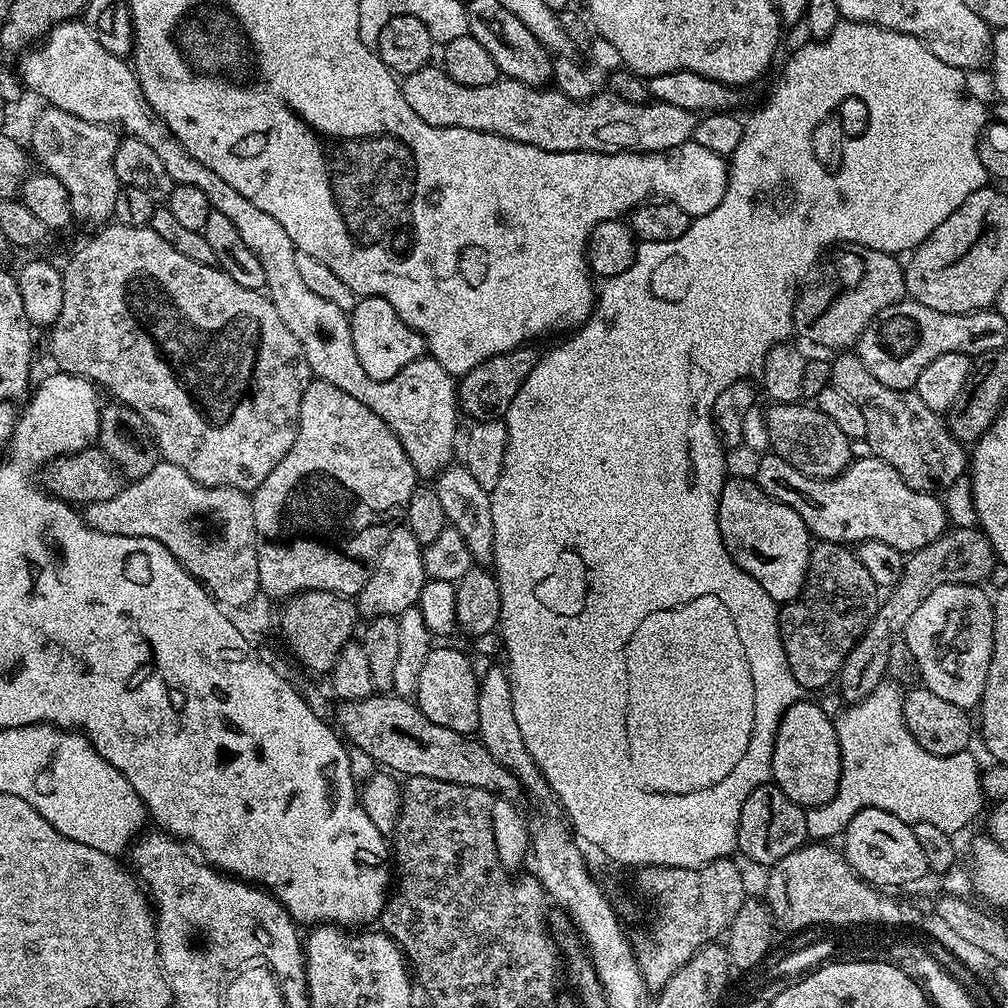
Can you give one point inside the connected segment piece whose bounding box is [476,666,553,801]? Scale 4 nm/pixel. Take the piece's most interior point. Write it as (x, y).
(497, 729)

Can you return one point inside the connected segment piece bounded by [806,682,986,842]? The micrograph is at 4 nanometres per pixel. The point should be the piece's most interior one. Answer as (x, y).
(883, 767)

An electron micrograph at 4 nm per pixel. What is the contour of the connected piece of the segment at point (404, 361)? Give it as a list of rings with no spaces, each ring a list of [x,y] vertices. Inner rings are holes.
[[[365,296],[357,299],[350,313],[352,337],[354,338],[354,354],[358,354],[358,362],[362,362],[362,370],[375,380],[389,380],[402,370],[402,366],[410,366],[418,357],[425,355],[424,339],[415,332],[386,302],[386,298]]]

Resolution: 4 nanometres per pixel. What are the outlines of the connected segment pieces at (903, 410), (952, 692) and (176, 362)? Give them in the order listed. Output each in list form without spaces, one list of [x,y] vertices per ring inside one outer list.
[[[844,350],[837,356],[840,357],[831,361],[830,384],[842,390],[846,398],[852,399],[866,417],[864,440],[868,444],[867,451],[894,466],[902,482],[914,490],[944,494],[947,488],[954,487],[960,475],[966,472],[966,448],[952,436],[945,417],[941,413],[939,416],[919,396],[919,391],[894,390],[890,386],[882,386],[882,382],[878,382],[878,378],[866,370],[855,351]]]
[[[975,584],[939,586],[918,607],[902,635],[916,659],[916,671],[919,679],[924,679],[921,680],[923,687],[938,694],[938,698],[946,698],[946,702],[954,702],[954,706],[965,710],[975,709],[980,703],[994,650],[993,597],[989,593],[987,596],[982,589]]]
[[[115,222],[109,223],[109,228],[104,228],[97,234],[93,240],[88,240],[72,257],[68,260],[68,265],[63,265],[64,277],[64,301],[62,302],[61,314],[56,320],[52,332],[52,356],[56,359],[56,368],[61,372],[68,372],[71,376],[84,376],[87,380],[95,382],[101,389],[104,388],[108,392],[113,392],[115,399],[121,404],[128,405],[139,414],[140,417],[148,423],[148,428],[152,432],[153,438],[156,439],[156,446],[160,449],[161,457],[167,463],[174,466],[182,466],[182,470],[186,470],[186,474],[190,474],[190,478],[194,478],[198,483],[205,484],[207,488],[237,488],[246,493],[253,493],[256,487],[262,482],[266,482],[266,474],[270,474],[270,470],[274,470],[274,466],[278,466],[278,462],[282,462],[282,458],[286,458],[286,454],[290,450],[290,446],[294,446],[296,435],[298,434],[298,426],[300,425],[300,407],[302,406],[302,394],[308,389],[310,383],[310,373],[308,363],[302,354],[302,346],[298,342],[298,338],[294,338],[294,334],[290,334],[290,330],[286,330],[286,322],[282,322],[282,318],[278,318],[278,310],[274,310],[272,301],[268,299],[263,291],[255,288],[247,288],[246,286],[238,286],[238,282],[234,282],[234,278],[230,278],[230,274],[225,272],[223,268],[216,264],[203,264],[202,262],[194,262],[194,258],[186,258],[186,254],[178,254],[178,250],[174,250],[174,246],[170,246],[170,242],[165,242],[163,238],[158,238],[158,234],[154,234],[151,226],[139,228],[138,226],[126,226]]]

